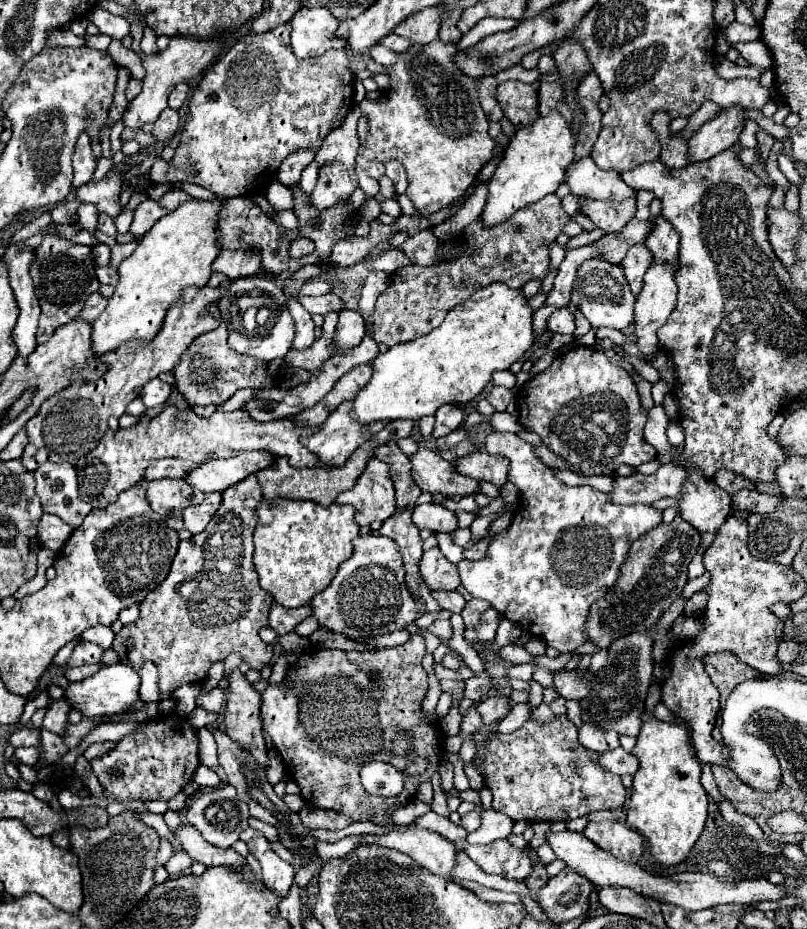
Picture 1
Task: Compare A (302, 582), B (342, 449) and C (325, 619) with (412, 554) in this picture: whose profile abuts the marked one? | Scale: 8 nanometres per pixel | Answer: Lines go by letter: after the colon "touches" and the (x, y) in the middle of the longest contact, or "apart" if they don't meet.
A: apart
B: apart
C: touches (402, 563)

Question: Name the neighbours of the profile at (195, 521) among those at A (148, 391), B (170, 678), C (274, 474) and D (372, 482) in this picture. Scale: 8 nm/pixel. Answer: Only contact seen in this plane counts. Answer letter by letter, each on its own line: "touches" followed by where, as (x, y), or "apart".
A: apart
B: touches (212, 516)
C: apart
D: apart

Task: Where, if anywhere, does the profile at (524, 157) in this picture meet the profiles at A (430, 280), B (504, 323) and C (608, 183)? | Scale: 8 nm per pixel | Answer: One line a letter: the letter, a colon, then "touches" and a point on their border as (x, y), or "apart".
A: touches (514, 214)
B: apart
C: touches (565, 172)

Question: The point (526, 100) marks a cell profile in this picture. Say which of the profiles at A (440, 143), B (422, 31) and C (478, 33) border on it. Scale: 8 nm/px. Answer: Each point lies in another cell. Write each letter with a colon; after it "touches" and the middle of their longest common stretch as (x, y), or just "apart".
A: apart
B: apart
C: apart

